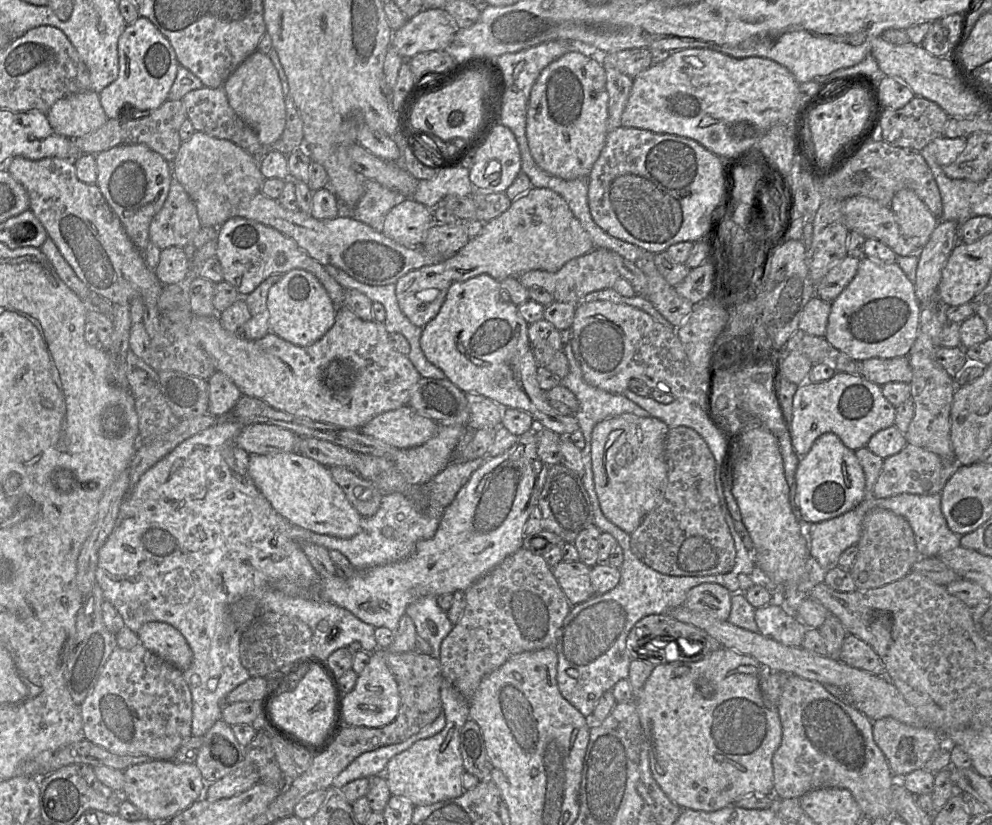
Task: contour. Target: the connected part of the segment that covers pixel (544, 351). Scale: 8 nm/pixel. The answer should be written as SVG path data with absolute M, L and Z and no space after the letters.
M544 318L529 324L527 334L532 352L539 365L547 365L554 354L562 351L564 347L560 331Z

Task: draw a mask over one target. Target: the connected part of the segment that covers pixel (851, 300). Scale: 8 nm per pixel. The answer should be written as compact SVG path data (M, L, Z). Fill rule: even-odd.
M864 256L852 281L831 302L824 338L857 362L907 356L917 336L920 307L914 284L896 262L882 263Z

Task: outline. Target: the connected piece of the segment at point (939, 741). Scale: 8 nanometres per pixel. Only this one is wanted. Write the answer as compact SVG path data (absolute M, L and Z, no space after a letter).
M891 717L872 722L874 741L883 752L890 769L897 778L903 778L914 770L924 768L933 752L945 745L941 733L933 727L917 728Z

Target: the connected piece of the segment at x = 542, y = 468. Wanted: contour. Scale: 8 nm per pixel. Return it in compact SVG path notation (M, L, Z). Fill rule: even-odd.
M536 430L520 435L518 440L504 453L485 457L468 482L459 490L454 501L445 509L436 534L417 542L413 553L407 558L367 569L355 570L349 578L337 575L323 577L319 598L332 602L353 613L361 621L377 627L386 627L392 632L398 628L401 617L409 604L424 596L438 597L441 594L467 591L477 580L490 572L508 556L522 548L524 525L542 492L548 465L537 454Z

